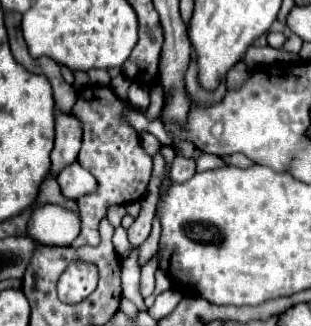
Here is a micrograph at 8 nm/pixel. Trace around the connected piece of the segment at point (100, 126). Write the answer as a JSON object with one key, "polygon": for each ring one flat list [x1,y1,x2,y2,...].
{"polygon":[[88,86,78,94,78,100,72,108,74,118,82,122,82,150,78,154,78,164,90,170,98,180,98,192,86,194,78,198,80,206,80,220,82,232,72,242,74,248,78,246,96,246,98,238,98,222,106,216,106,208,110,204,126,204,140,200,146,192,152,174,152,158,142,150,138,132,126,122,126,110,138,110,130,106,128,100,122,100,114,94,110,86]]}

